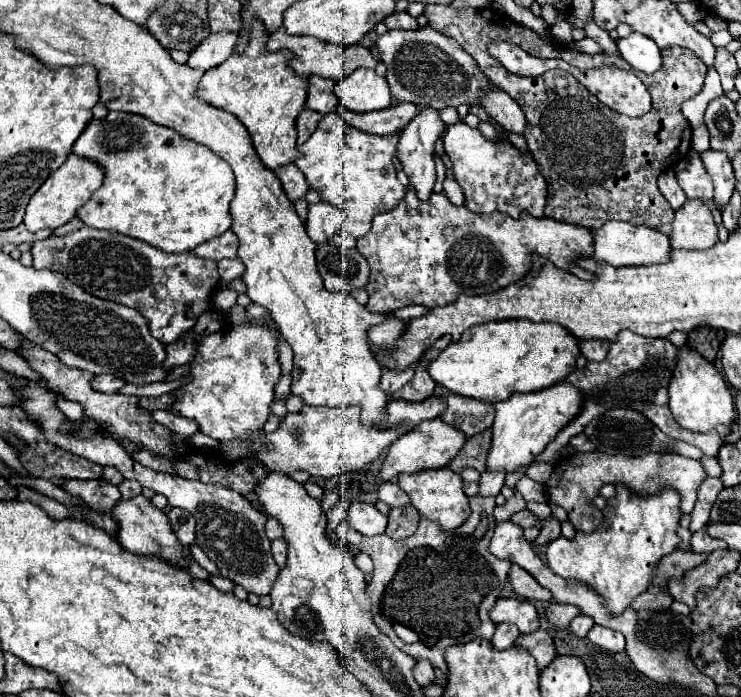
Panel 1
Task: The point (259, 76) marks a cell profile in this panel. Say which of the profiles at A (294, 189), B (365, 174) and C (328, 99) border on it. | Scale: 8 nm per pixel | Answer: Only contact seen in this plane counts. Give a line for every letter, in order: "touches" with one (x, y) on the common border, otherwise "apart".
A: touches (284, 166)
B: touches (297, 154)
C: touches (306, 92)

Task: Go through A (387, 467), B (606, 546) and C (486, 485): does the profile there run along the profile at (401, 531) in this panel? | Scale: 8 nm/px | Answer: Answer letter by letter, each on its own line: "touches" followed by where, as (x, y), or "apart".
A: apart
B: apart
C: apart

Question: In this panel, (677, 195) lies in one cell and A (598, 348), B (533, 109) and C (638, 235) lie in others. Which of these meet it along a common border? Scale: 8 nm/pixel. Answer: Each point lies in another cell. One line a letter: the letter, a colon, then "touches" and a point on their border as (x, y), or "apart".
A: apart
B: touches (661, 191)
C: apart

